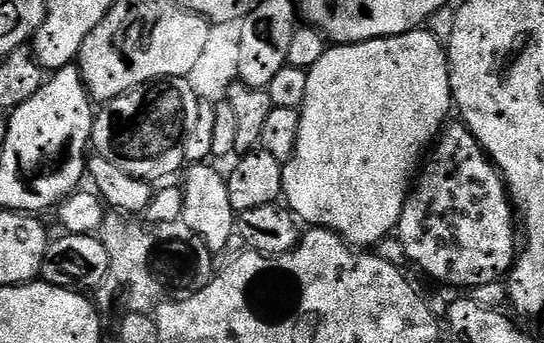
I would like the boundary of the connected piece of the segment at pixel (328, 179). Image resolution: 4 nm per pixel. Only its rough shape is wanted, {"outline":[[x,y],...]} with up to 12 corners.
{"outline":[[429,30],[327,47],[282,196],[373,249],[452,112]]}

